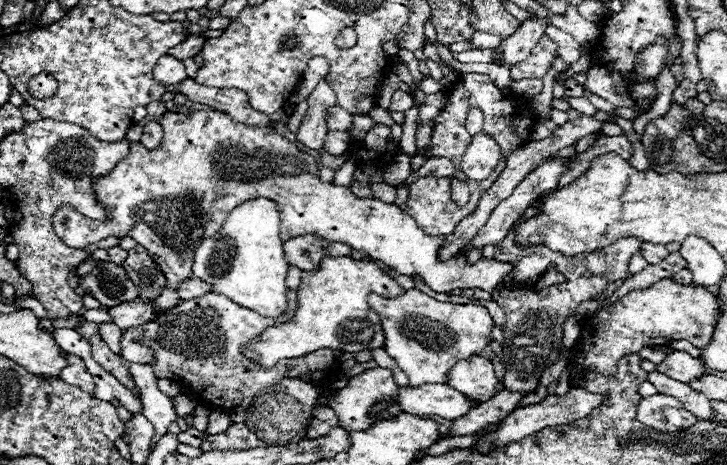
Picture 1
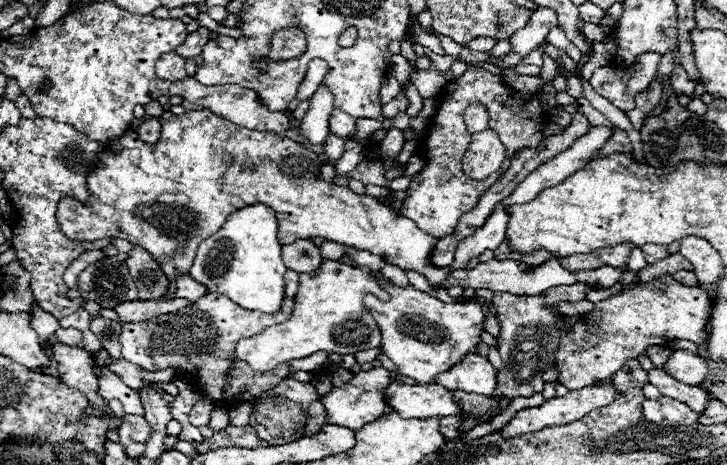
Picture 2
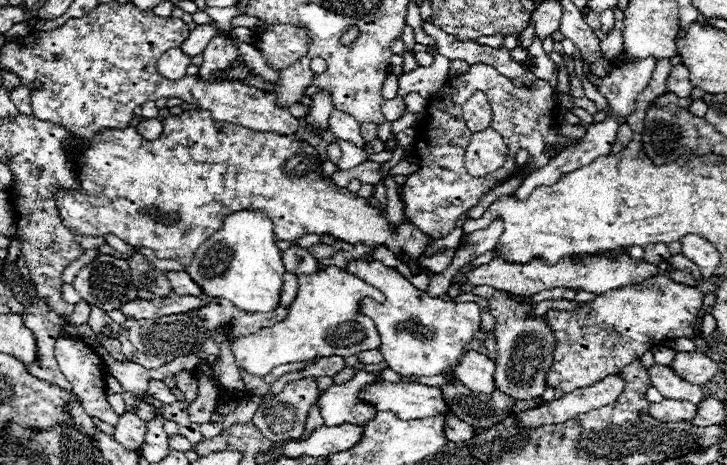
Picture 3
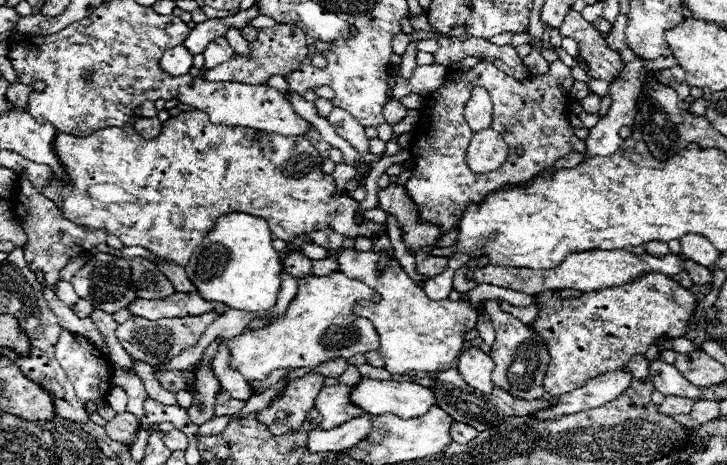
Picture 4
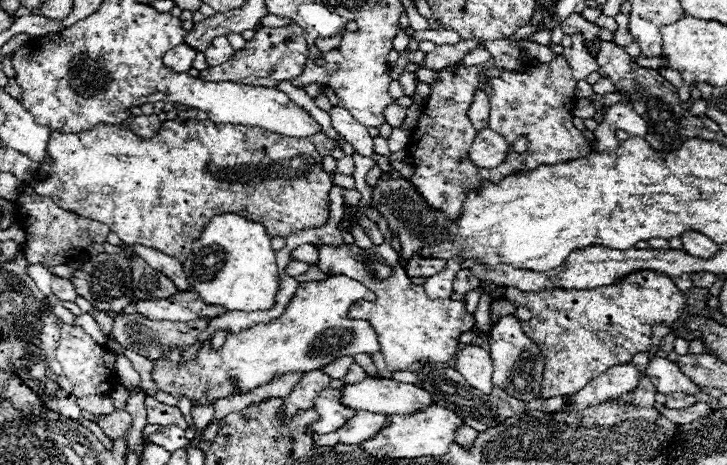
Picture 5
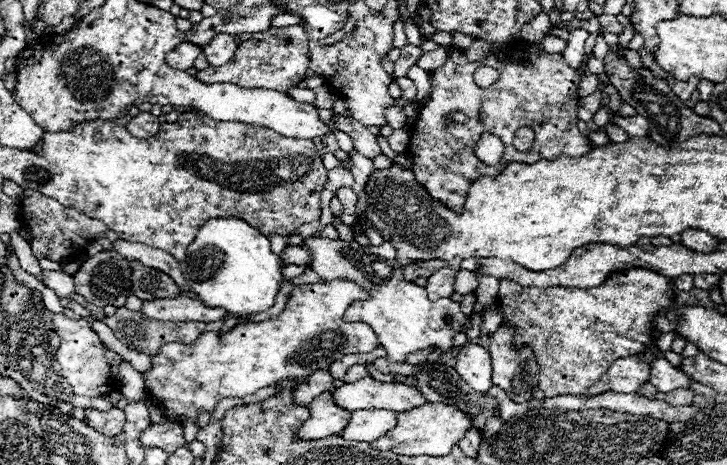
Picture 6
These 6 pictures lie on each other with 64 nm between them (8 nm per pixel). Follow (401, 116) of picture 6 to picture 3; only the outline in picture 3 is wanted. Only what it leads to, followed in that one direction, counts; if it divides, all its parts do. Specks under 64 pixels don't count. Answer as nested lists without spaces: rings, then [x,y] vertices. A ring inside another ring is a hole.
[[[396,96],[392,100],[386,100],[384,106],[382,106],[382,114],[384,114],[384,118],[388,122],[398,120],[404,112],[406,112],[406,104],[404,104],[404,98],[402,96]]]

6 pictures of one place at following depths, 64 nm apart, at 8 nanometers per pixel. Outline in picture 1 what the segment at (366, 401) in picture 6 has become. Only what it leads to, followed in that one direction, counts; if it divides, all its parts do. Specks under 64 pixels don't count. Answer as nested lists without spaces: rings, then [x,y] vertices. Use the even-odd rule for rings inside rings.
[[[426,384],[418,388],[398,388],[398,402],[402,412],[412,416],[442,416],[456,420],[470,410],[470,398],[446,384]]]

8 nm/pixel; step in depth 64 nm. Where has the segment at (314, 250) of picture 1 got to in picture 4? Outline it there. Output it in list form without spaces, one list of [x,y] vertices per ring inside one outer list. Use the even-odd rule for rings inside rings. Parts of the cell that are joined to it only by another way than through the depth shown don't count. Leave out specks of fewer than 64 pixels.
[[[290,250],[286,260],[284,260],[284,272],[302,278],[312,274],[312,260],[306,258],[304,254],[298,254],[298,250]]]

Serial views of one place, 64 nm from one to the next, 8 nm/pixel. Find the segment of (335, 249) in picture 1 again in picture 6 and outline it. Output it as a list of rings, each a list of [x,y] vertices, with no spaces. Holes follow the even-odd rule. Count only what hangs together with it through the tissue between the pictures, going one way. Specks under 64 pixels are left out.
[[[294,246],[294,248],[284,248],[282,252],[282,262],[288,264],[310,264],[310,250],[302,248],[302,246]]]

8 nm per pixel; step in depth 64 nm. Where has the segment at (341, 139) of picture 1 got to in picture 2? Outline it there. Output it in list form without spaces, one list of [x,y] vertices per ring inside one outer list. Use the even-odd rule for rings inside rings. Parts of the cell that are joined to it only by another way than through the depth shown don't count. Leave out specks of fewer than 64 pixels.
[[[330,133],[324,142],[324,151],[328,158],[338,160],[344,152],[344,145],[347,138],[336,136]]]

